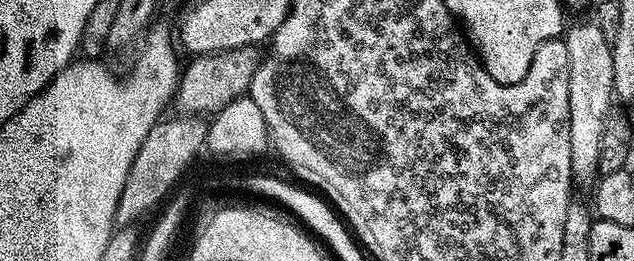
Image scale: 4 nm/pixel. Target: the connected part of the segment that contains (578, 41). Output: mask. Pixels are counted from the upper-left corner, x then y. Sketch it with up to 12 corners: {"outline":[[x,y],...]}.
{"outline":[[598,23],[566,29],[574,183],[598,181],[613,54]]}

